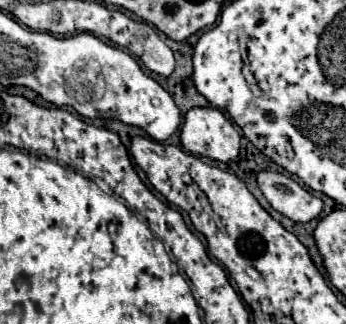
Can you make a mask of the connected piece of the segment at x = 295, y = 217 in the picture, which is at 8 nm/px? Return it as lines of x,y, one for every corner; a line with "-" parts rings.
259,172
257,182
269,204
291,218
293,222
305,224
315,220
323,212
323,200
309,194
293,178
279,172

